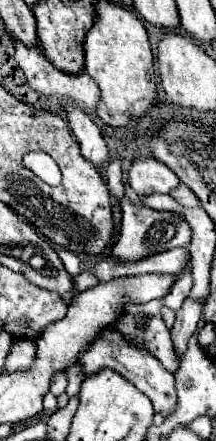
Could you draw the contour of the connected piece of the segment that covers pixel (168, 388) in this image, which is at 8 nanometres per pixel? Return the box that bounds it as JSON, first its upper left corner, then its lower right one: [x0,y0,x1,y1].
[80,328,176,418]

